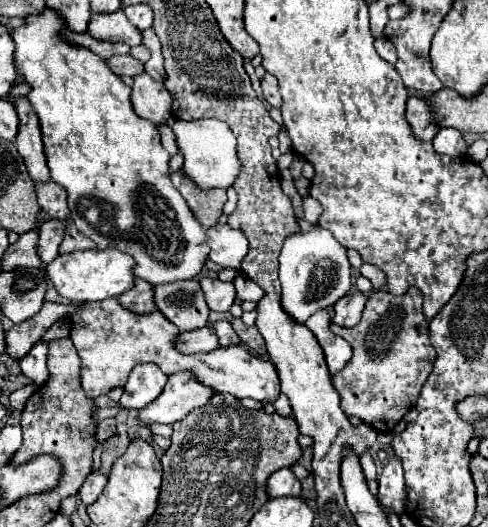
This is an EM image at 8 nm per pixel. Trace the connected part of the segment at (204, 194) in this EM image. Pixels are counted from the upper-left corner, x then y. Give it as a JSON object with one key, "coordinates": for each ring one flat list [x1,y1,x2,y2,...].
{"coordinates":[[172,174,172,182,178,188,178,192,186,198,188,206,194,210,202,226,212,228,222,216,222,208,226,204,226,192,224,190,202,190,200,186,194,186,190,178,180,176,180,174]]}

